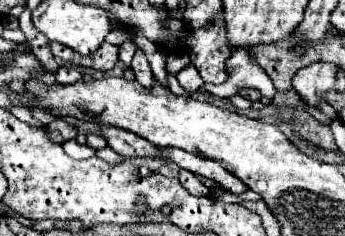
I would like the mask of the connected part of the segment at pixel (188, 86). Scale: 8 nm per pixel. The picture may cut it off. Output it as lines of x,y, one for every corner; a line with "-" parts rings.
190,64
188,68
184,68
182,72
178,72
178,82
180,82
180,86
186,90
186,92
190,92
190,94
194,94
204,82
200,80
200,74
196,72
196,68

